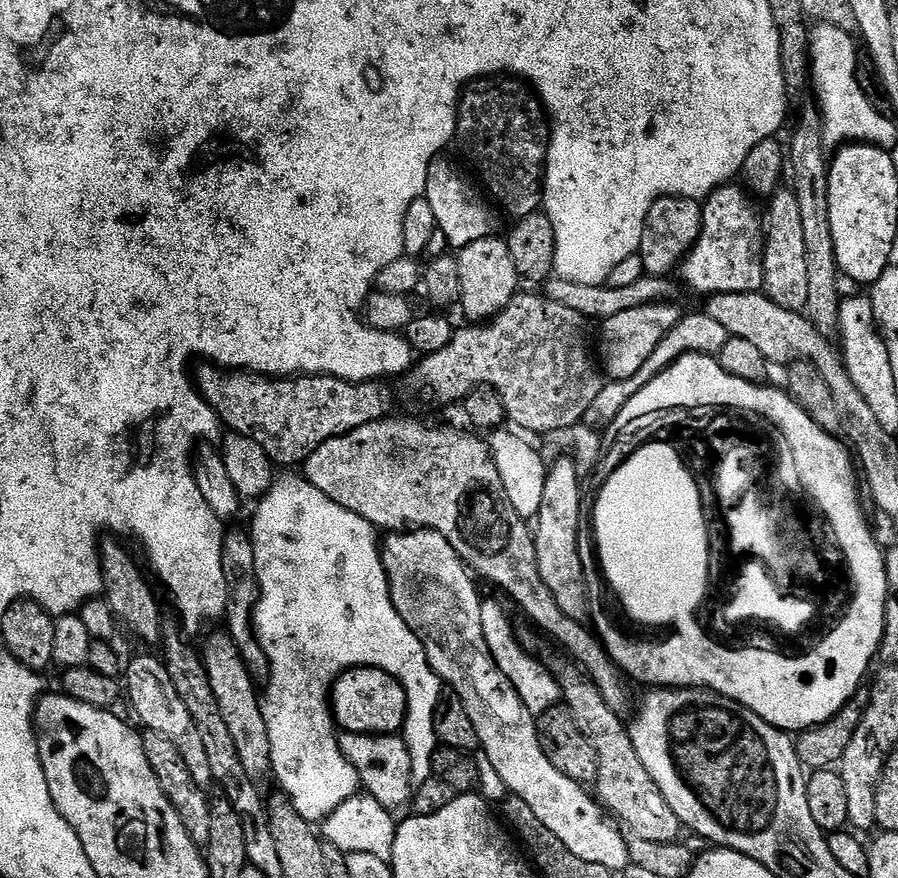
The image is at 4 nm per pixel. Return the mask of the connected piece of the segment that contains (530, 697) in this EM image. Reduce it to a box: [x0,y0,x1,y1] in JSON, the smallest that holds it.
[482,599,561,718]

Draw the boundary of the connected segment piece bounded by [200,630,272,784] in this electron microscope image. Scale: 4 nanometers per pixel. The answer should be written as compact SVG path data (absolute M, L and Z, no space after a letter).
M225 631L214 633L201 649L201 660L206 666L210 690L221 708L222 718L233 735L234 746L245 767L247 777L257 784L269 779L272 773L272 751L270 750L270 734L267 733L265 716L261 712L262 700L250 676L250 672L242 660L241 649Z

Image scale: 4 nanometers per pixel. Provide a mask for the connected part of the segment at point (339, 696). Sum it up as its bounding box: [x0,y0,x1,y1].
[330,668,408,736]

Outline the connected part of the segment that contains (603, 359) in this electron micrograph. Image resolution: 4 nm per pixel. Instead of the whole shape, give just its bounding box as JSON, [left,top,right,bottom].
[598,302,682,381]

